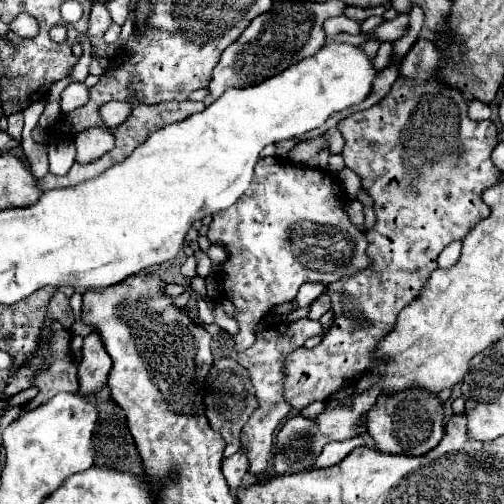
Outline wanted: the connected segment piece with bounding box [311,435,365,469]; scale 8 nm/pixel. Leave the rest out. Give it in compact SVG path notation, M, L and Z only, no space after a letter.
M357 435L357 437L351 437L347 441L337 441L337 443L329 443L321 455L315 459L315 463L311 465L311 469L323 469L323 467L333 467L337 465L339 461L343 461L355 447L361 447L365 445L363 437Z

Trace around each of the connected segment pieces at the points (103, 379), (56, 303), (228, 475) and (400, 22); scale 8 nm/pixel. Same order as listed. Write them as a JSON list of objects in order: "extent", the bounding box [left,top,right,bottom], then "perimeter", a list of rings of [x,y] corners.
[{"extent":[79,331,111,397],"perimeter":[[[95,331],[85,337],[81,353],[83,359],[79,363],[79,395],[87,397],[87,395],[95,395],[99,389],[107,385],[111,357],[101,345],[101,339]]]},{"extent":[49,293,75,329],"perimeter":[[[55,293],[53,295],[53,299],[49,303],[49,317],[61,321],[65,329],[71,327],[75,317],[73,317],[73,311],[69,307],[69,297],[67,295],[63,295],[63,293]]]},{"extent":[221,451,249,495],"perimeter":[[[239,451],[239,453],[223,459],[223,467],[221,469],[223,469],[223,475],[227,479],[227,485],[229,485],[231,493],[237,495],[237,489],[243,485],[243,477],[245,477],[245,473],[249,469],[249,461],[247,461],[245,453]]]},{"extent":[373,13,409,41],"perimeter":[[[401,13],[395,19],[385,21],[383,25],[379,25],[373,31],[373,37],[381,39],[381,41],[397,41],[399,37],[403,37],[403,33],[407,33],[407,23],[409,23],[409,15]]]}]

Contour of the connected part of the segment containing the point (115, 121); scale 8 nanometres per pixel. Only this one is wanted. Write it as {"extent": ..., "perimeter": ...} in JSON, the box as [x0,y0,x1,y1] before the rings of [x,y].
{"extent":[99,101,131,129],"perimeter":[[[111,101],[107,103],[103,109],[99,109],[99,115],[103,117],[103,123],[111,129],[115,129],[117,125],[121,125],[121,121],[127,119],[131,111],[131,105],[125,101]]]}

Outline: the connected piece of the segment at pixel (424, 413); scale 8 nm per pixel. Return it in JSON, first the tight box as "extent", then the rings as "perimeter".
{"extent":[367,387,443,455],"perimeter":[[[419,387],[383,395],[367,415],[367,431],[375,439],[375,447],[383,453],[423,455],[437,447],[443,437],[443,403],[437,393]]]}

